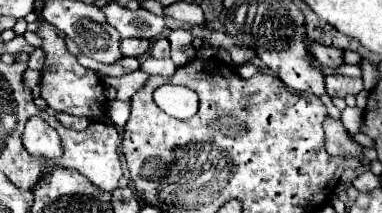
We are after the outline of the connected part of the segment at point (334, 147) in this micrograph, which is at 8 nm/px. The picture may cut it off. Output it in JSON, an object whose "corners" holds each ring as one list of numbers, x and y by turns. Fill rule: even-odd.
{"corners":[[328,116,324,120,324,134,326,134,326,152,336,156,346,154,362,154,362,146,352,140,348,130,342,126,340,120]]}

